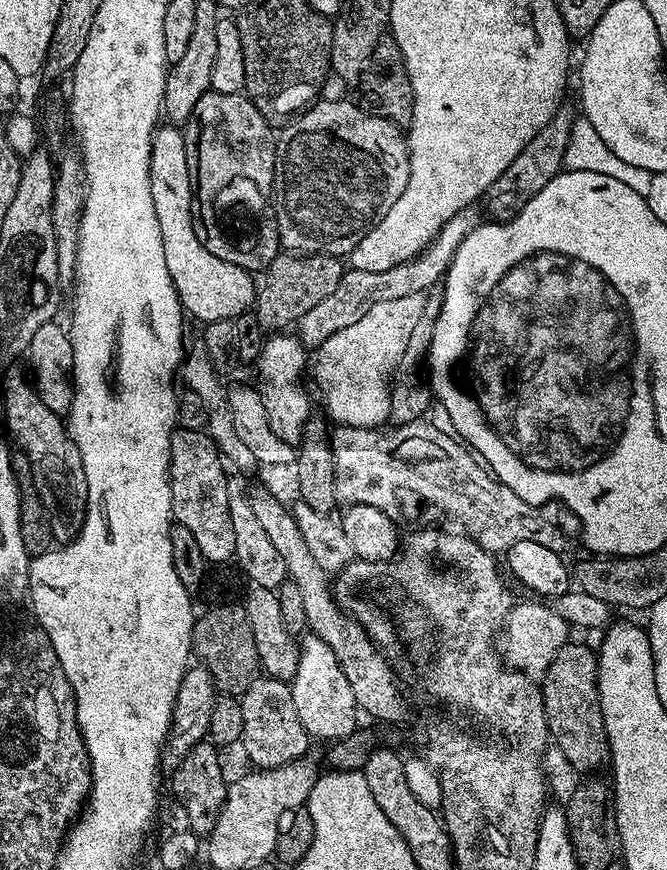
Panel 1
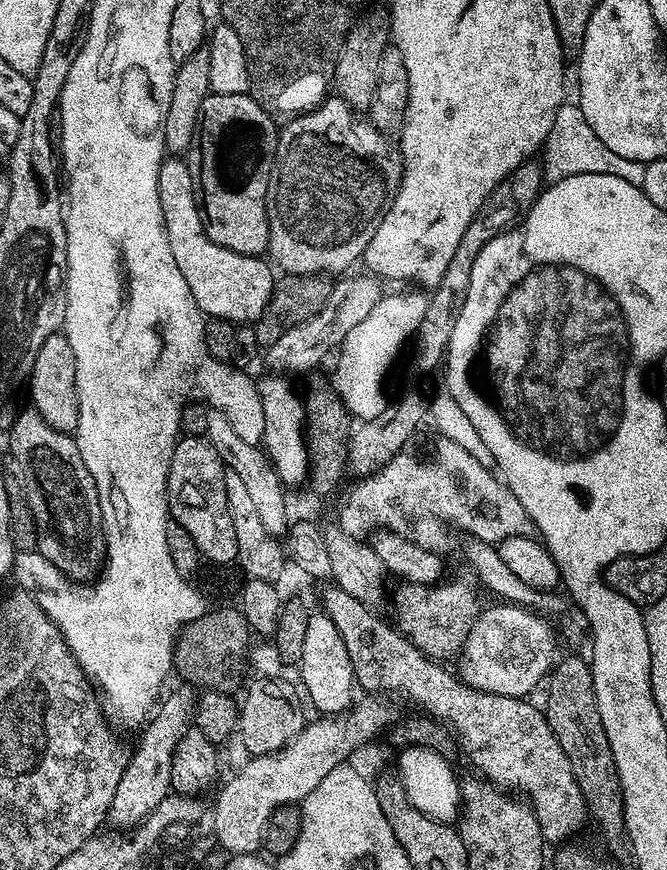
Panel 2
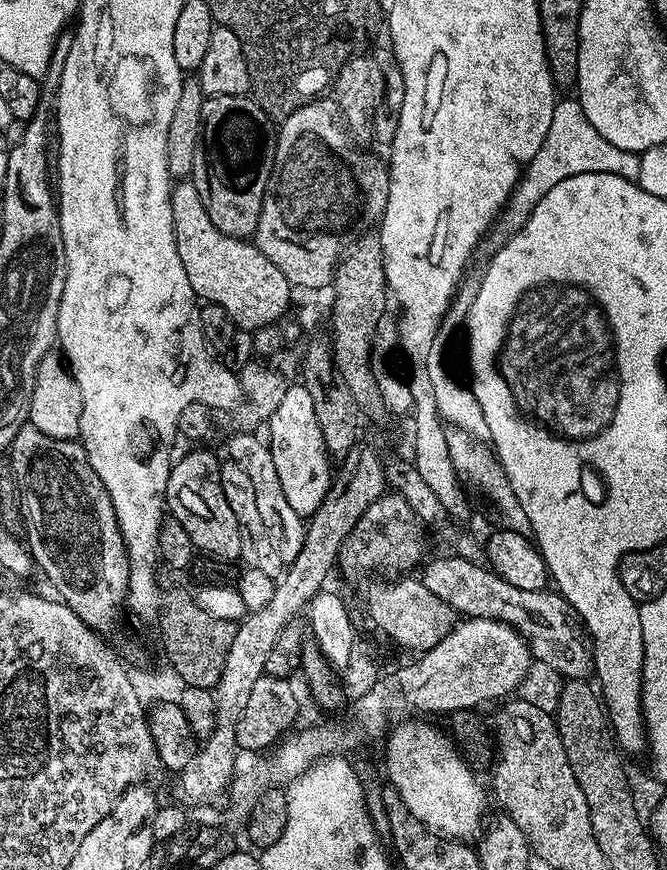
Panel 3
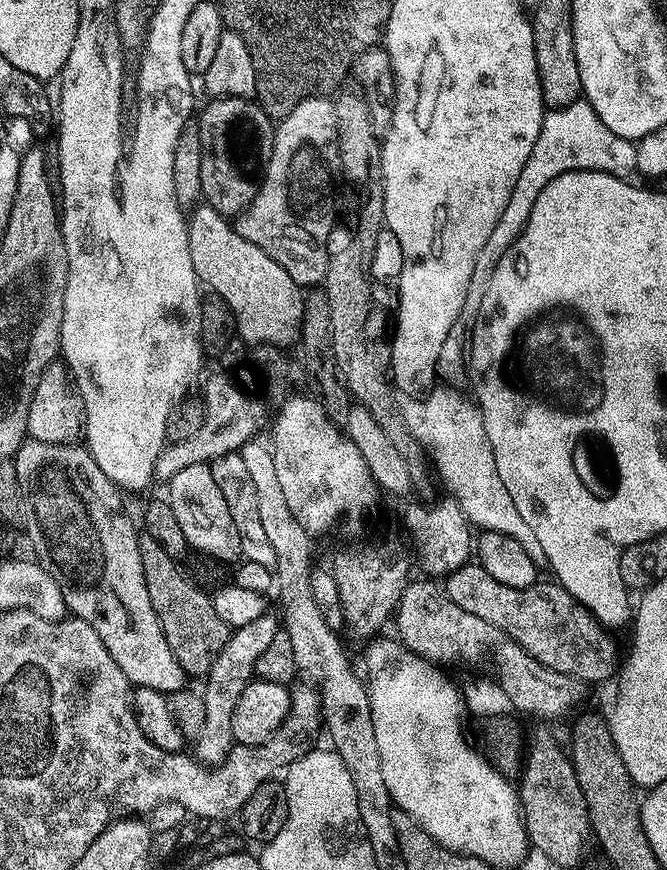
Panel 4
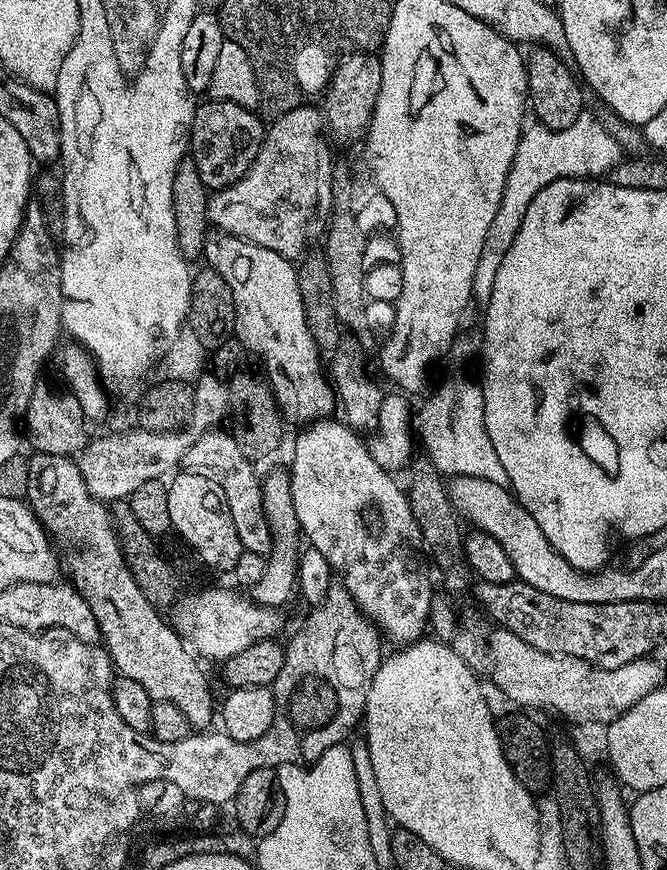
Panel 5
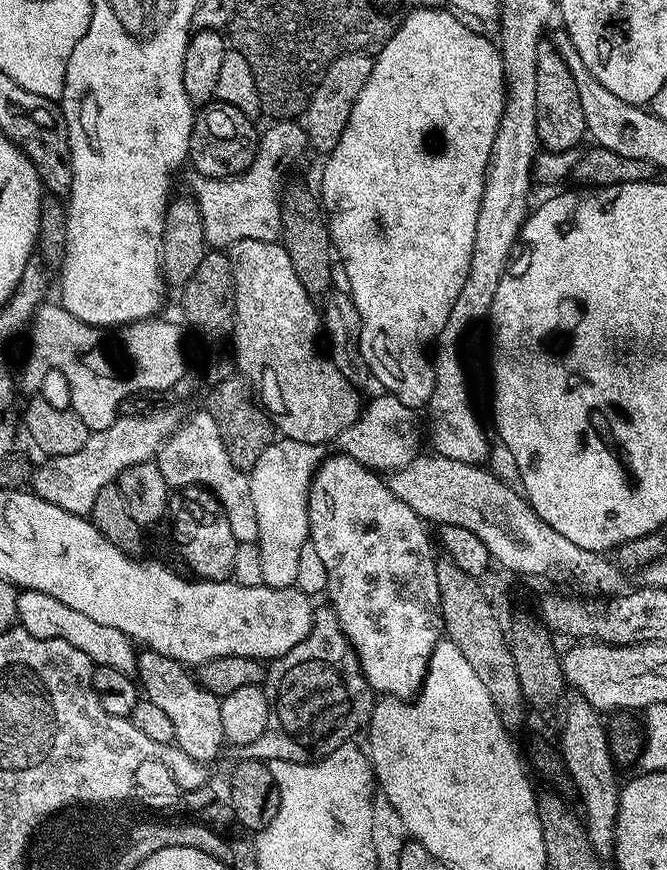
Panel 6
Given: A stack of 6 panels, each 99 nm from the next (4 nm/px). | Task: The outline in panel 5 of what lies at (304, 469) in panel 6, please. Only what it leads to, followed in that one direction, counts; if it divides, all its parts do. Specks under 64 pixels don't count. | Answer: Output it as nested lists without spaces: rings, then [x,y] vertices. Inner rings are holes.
[[[284,471],[272,472],[264,476],[261,489],[263,492],[263,508],[272,530],[272,553],[267,559],[266,571],[261,581],[250,590],[251,599],[261,606],[280,608],[296,592],[297,562],[302,546],[300,524],[294,514],[293,494],[290,490],[289,475]]]

